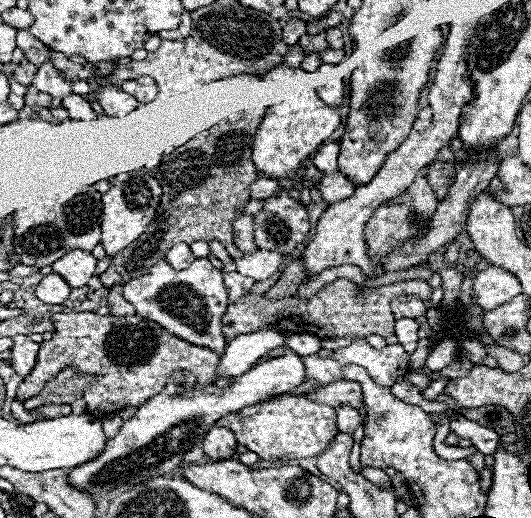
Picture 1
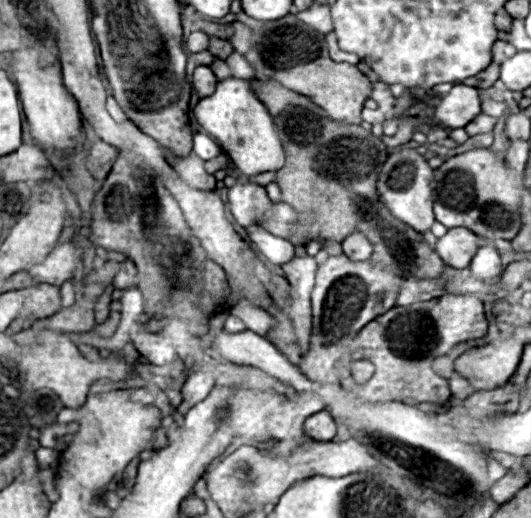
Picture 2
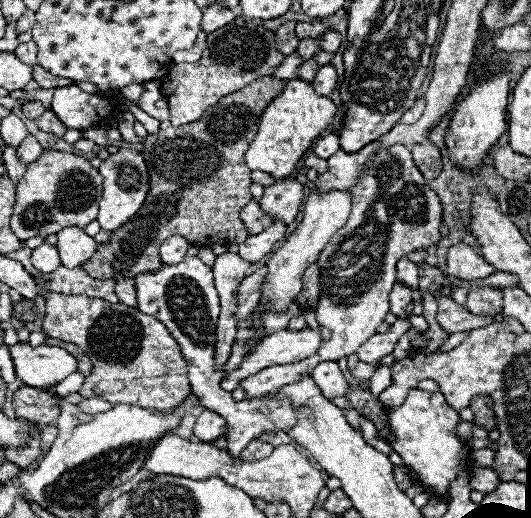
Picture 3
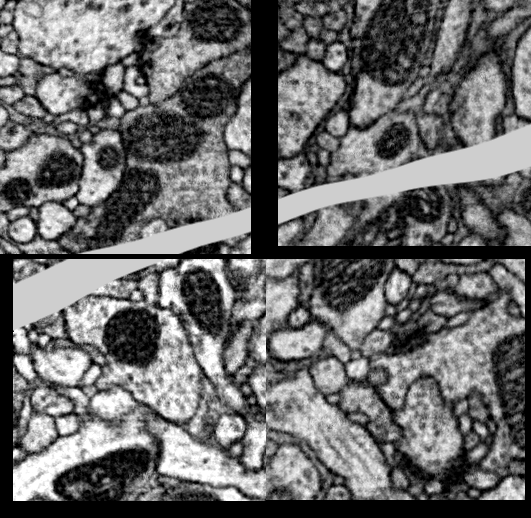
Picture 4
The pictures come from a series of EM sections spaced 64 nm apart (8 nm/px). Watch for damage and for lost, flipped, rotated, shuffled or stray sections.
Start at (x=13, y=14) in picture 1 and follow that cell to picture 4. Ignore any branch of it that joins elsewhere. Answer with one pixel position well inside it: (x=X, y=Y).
(x=10, y=44)

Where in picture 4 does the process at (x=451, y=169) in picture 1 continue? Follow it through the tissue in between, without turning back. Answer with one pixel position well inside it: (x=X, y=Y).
(x=431, y=128)

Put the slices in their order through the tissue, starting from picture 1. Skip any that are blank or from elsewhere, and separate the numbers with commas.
1, 2, 3, 4

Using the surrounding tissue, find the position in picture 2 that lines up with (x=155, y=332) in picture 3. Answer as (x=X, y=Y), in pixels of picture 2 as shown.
(x=375, y=332)

